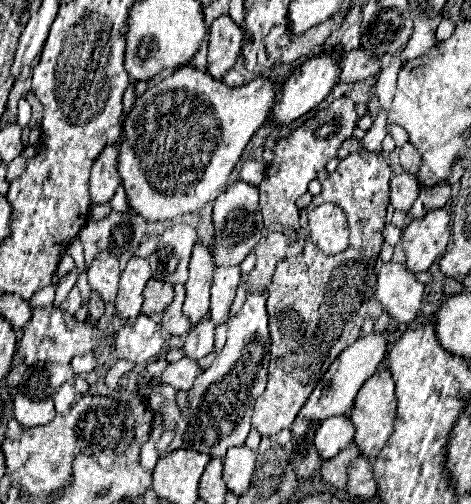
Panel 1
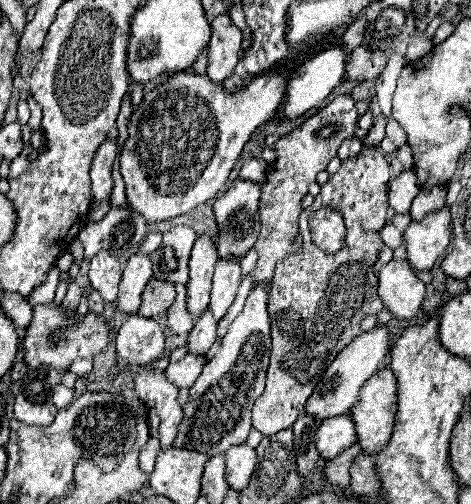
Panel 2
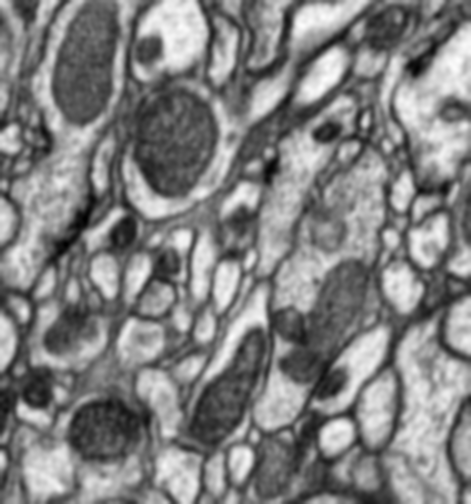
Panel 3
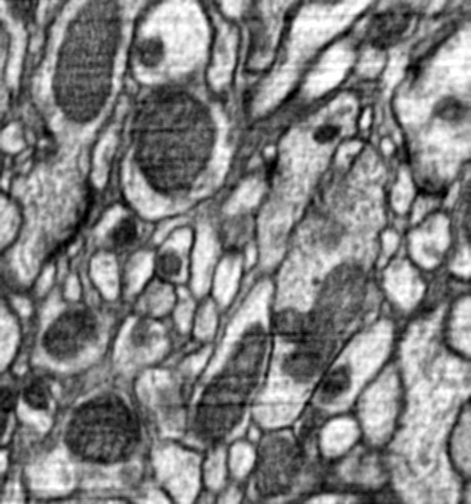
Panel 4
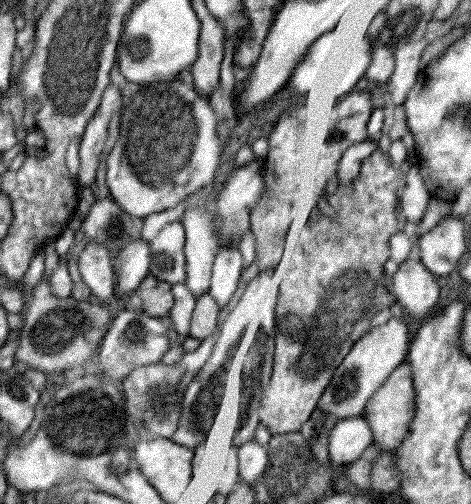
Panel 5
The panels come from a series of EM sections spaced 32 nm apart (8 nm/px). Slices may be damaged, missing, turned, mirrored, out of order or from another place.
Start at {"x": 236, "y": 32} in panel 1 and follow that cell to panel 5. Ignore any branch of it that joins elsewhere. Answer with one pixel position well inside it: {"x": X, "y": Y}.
{"x": 206, "y": 72}

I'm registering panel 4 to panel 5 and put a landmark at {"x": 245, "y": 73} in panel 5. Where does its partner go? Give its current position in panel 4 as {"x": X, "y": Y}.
{"x": 258, "y": 78}

